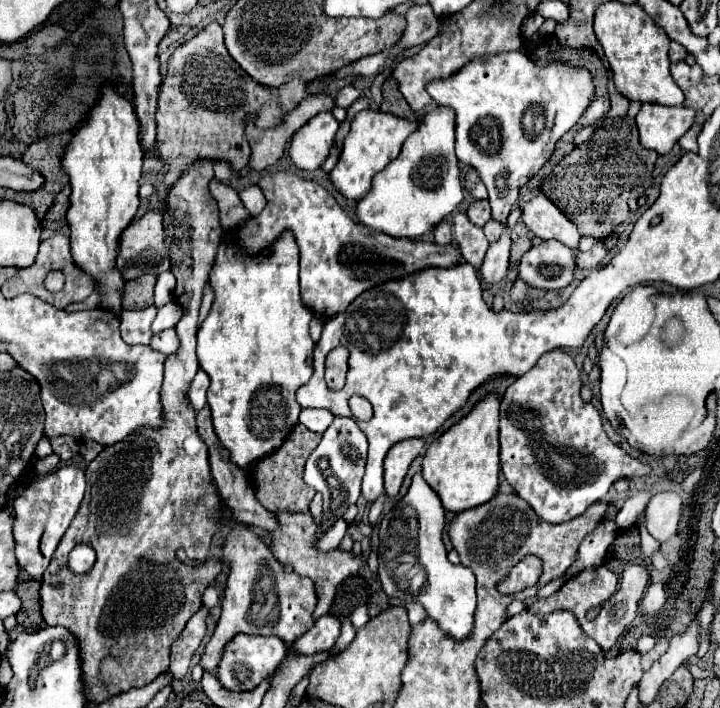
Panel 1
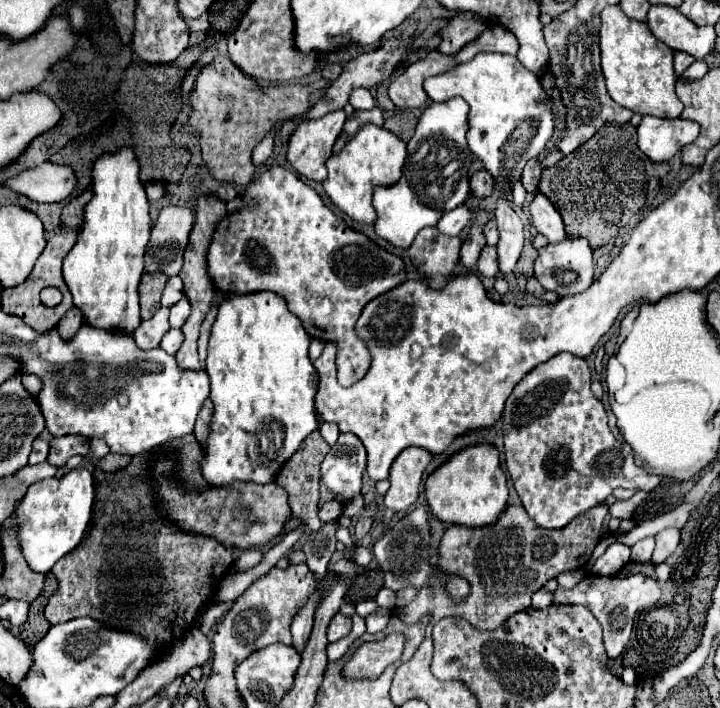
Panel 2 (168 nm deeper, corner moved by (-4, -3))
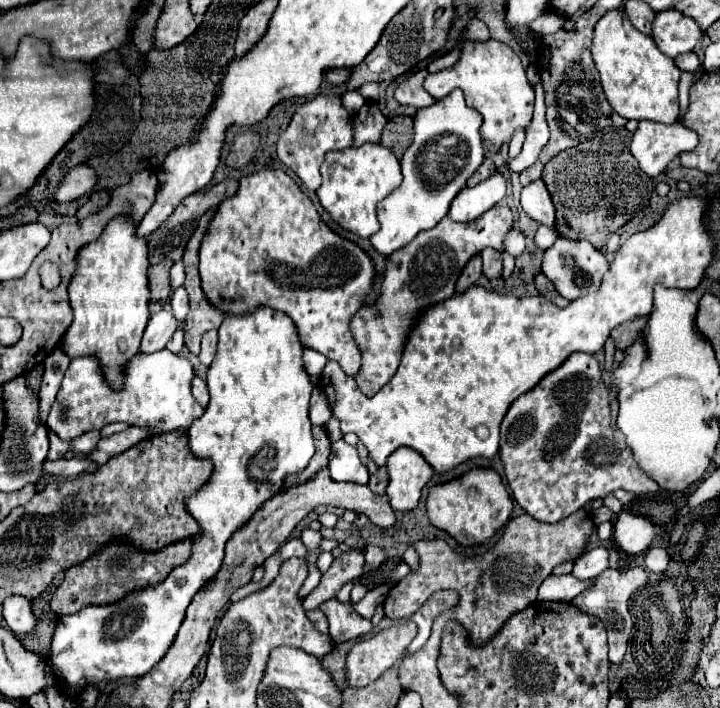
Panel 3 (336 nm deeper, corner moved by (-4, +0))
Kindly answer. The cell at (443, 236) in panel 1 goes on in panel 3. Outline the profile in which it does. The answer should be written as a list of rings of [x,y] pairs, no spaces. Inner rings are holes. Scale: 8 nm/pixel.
[[[502,172],[492,174],[488,180],[474,188],[464,188],[452,202],[448,218],[454,222],[472,222],[486,210],[496,206],[506,194],[506,178]]]

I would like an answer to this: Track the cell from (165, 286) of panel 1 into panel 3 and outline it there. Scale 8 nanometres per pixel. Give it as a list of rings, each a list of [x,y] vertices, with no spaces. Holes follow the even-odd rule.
[[[176,262],[170,270],[170,286],[172,286],[172,292],[176,292],[176,288],[180,288],[184,284],[184,264],[182,262]]]

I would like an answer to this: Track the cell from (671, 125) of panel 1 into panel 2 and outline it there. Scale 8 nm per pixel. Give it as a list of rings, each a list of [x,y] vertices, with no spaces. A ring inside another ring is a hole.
[[[646,115],[638,127],[638,147],[654,163],[670,161],[682,147],[698,137],[698,125],[684,119],[660,119]]]

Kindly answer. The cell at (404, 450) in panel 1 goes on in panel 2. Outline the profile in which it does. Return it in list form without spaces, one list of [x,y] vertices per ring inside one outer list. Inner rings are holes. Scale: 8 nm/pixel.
[[[408,447],[404,453],[396,457],[390,467],[390,489],[384,495],[384,505],[392,511],[406,511],[410,509],[420,491],[420,481],[424,469],[432,461],[432,455],[426,449]]]

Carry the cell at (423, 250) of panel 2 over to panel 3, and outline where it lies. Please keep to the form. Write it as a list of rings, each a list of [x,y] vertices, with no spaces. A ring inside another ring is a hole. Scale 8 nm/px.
[[[494,206],[476,222],[458,224],[450,218],[440,220],[432,230],[418,234],[408,246],[396,250],[388,256],[386,278],[382,282],[382,296],[374,306],[362,308],[352,320],[352,334],[362,350],[364,364],[360,374],[354,378],[360,390],[368,396],[376,394],[396,372],[404,338],[416,320],[416,314],[436,302],[442,302],[454,294],[454,284],[460,276],[460,270],[482,248],[502,246],[504,234],[512,226],[512,212],[508,206]]]

